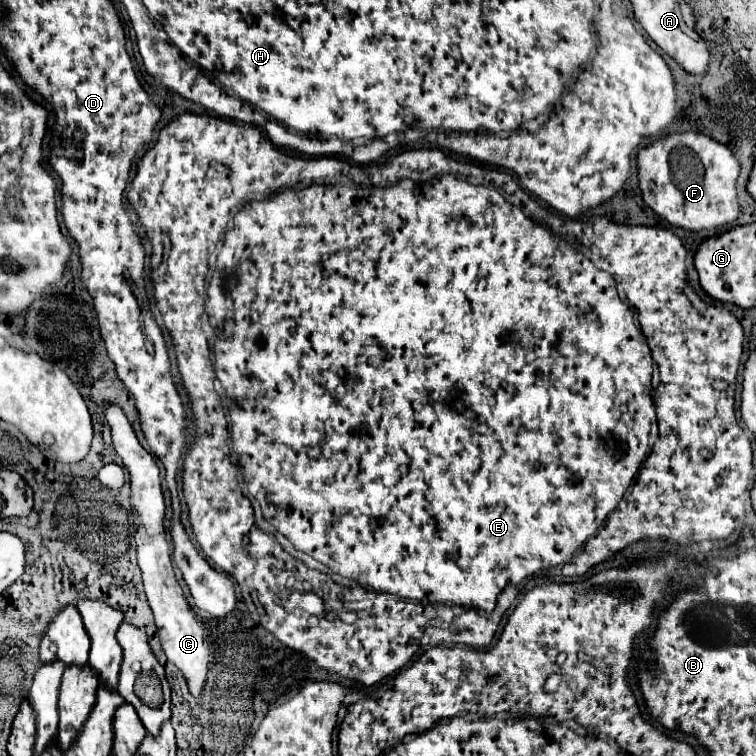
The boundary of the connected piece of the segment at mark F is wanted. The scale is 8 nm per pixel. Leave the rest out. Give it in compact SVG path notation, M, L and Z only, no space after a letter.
M683 132L661 138L639 152L637 166L645 204L671 226L691 232L717 230L733 224L741 214L735 188L741 166L725 144L709 136Z

